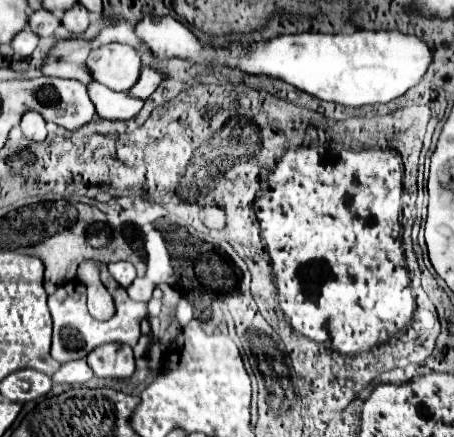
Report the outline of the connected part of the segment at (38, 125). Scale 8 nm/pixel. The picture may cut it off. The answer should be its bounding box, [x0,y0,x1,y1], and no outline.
[21,110,47,140]

